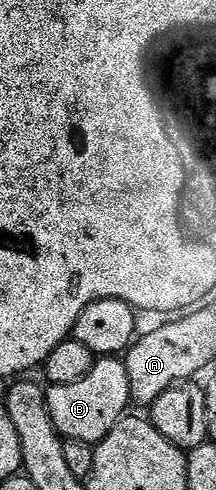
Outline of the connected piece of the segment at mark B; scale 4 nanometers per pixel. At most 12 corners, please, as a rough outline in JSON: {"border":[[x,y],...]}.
{"border":[[117,356],[79,384],[49,386],[62,439],[102,442],[131,406]]}

